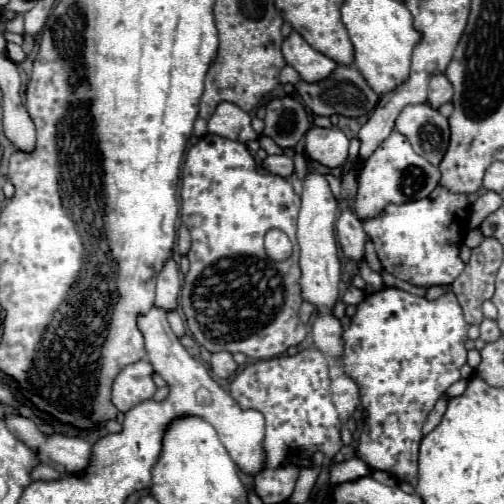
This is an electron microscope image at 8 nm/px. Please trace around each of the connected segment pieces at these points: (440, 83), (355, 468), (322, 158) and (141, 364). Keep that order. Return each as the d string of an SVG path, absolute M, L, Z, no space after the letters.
M445 73L431 77L431 83L429 83L429 103L431 103L431 107L439 109L443 103L449 103L451 97L453 97L453 85L445 77Z
M349 459L349 461L343 461L343 463L333 465L329 485L331 485L331 487L337 487L337 485L341 485L341 483L349 483L349 481L367 477L371 472L371 469L369 469L363 461L359 461L359 459Z
M311 127L307 131L305 149L311 159L319 161L329 169L337 169L347 163L349 139L339 127L331 127L331 129Z
M145 359L123 367L113 381L113 397L111 397L113 405L125 413L137 403L151 399L157 389L151 375L153 369Z

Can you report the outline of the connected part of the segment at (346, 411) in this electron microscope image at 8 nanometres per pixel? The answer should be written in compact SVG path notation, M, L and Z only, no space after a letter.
M349 377L333 379L333 383L331 383L331 399L333 399L335 407L337 407L342 427L360 405L359 389L357 389L355 381L351 381Z

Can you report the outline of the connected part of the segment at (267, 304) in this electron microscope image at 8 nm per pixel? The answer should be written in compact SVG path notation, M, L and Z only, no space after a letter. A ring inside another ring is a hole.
M207 133L189 149L181 177L181 221L191 233L191 249L187 253L191 267L183 277L181 309L193 339L207 351L241 351L251 359L271 359L305 339L307 329L299 319L303 297L299 287L299 247L295 241L300 207L300 196L291 183L279 175L259 171L243 143ZM271 229L279 229L291 239L295 249L289 259L271 261L267 257L263 237Z

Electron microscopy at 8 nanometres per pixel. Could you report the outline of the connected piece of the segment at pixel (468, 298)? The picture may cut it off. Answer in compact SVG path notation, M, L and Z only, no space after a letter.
M493 237L483 239L479 247L471 251L471 259L463 273L453 281L453 293L457 295L467 323L481 323L483 301L493 297L495 273L503 261L503 249Z

